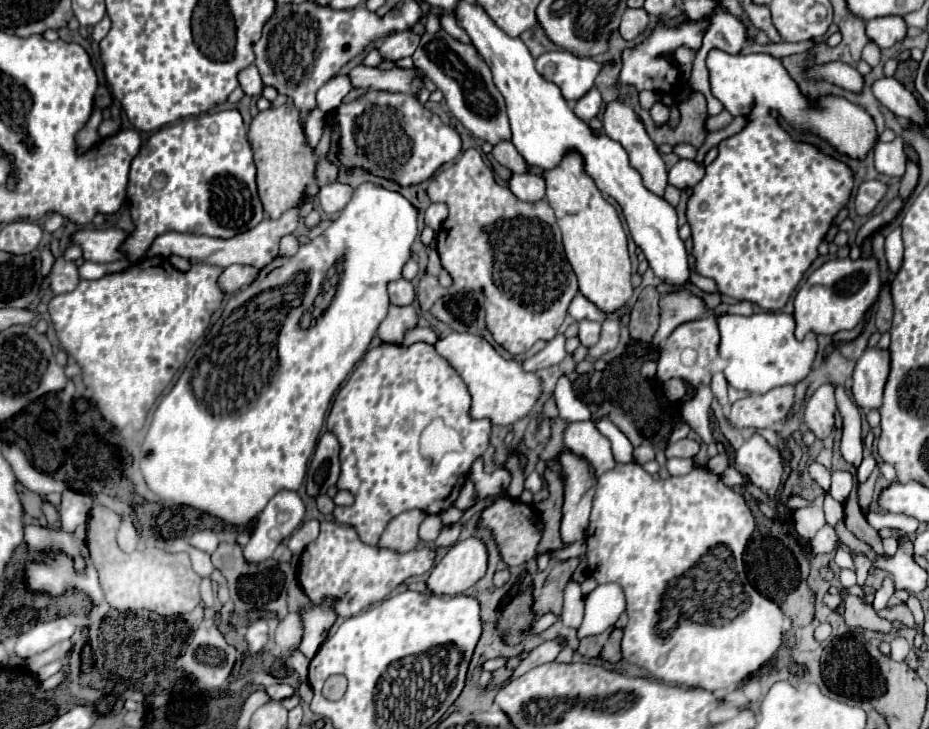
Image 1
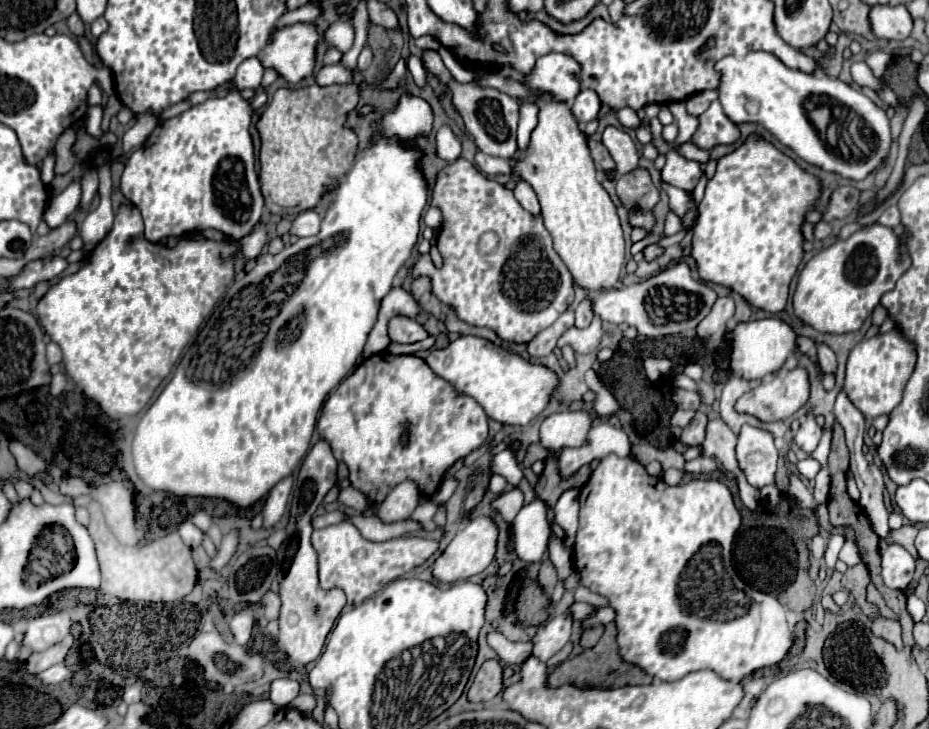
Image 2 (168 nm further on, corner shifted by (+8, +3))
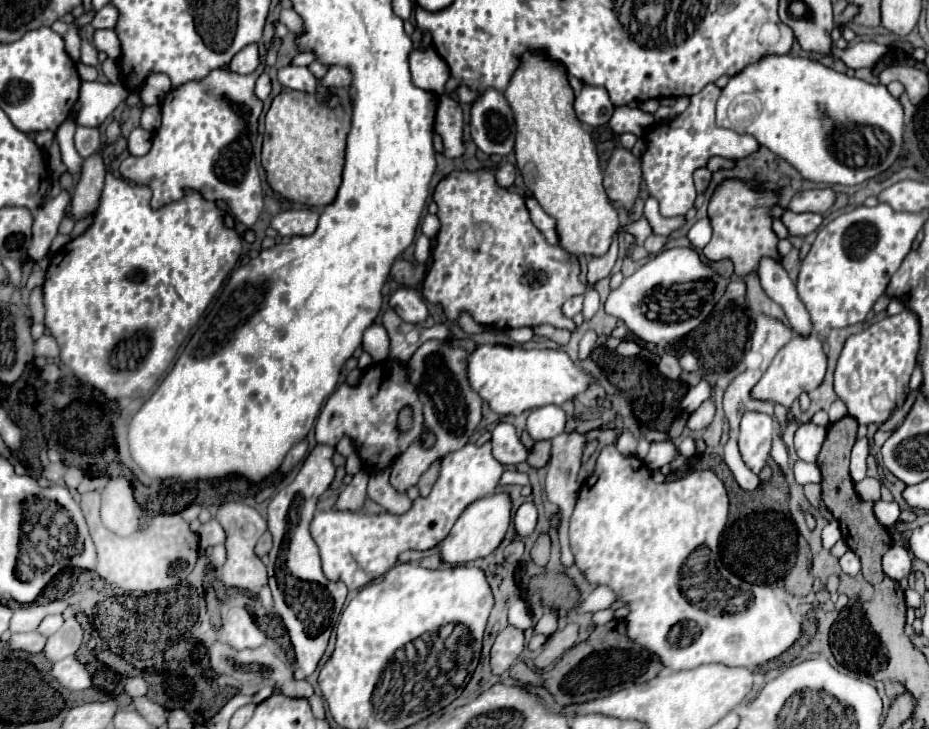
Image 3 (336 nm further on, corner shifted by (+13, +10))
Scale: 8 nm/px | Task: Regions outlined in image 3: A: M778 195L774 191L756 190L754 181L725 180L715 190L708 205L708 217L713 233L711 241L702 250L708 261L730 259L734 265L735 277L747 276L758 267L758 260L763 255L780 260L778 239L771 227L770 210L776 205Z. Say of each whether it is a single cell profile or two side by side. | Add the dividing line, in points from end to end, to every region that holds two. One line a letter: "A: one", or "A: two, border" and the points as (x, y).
A: one

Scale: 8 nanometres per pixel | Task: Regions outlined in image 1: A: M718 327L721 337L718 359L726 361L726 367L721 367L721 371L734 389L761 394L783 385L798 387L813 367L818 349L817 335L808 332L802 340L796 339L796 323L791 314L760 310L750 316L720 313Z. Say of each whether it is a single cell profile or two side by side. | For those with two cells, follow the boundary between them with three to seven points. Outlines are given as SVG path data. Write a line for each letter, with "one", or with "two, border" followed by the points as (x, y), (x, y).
A: one

